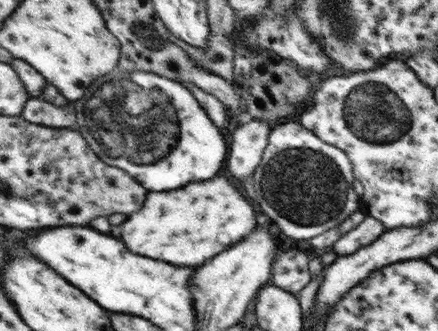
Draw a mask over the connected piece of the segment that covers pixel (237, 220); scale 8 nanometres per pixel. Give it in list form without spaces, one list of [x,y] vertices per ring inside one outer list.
[[[214,177],[214,181],[198,181],[176,191],[150,193],[148,197],[146,209],[127,215],[121,223],[122,241],[134,253],[170,261],[170,265],[198,268],[248,237],[256,227],[254,207],[228,177]]]

